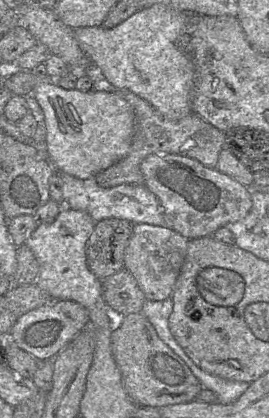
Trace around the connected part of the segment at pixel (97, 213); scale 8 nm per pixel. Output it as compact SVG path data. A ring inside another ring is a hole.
M54 166L53 168L54 173L57 173L64 182L64 207L85 211L96 223L104 219L116 218L130 221L132 224L146 223L167 227L163 207L158 198L145 185L121 184L103 188L98 185L95 177L78 179Z

